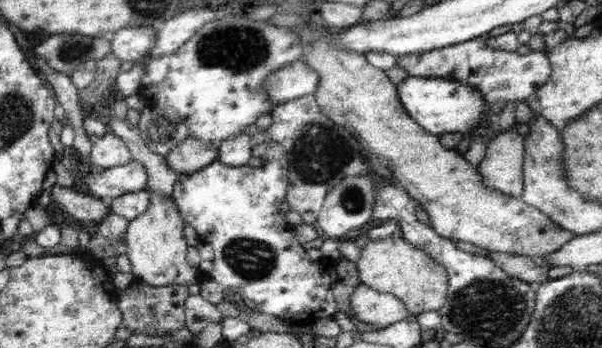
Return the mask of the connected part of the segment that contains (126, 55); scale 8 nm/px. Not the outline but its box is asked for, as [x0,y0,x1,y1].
[111,27,157,61]

